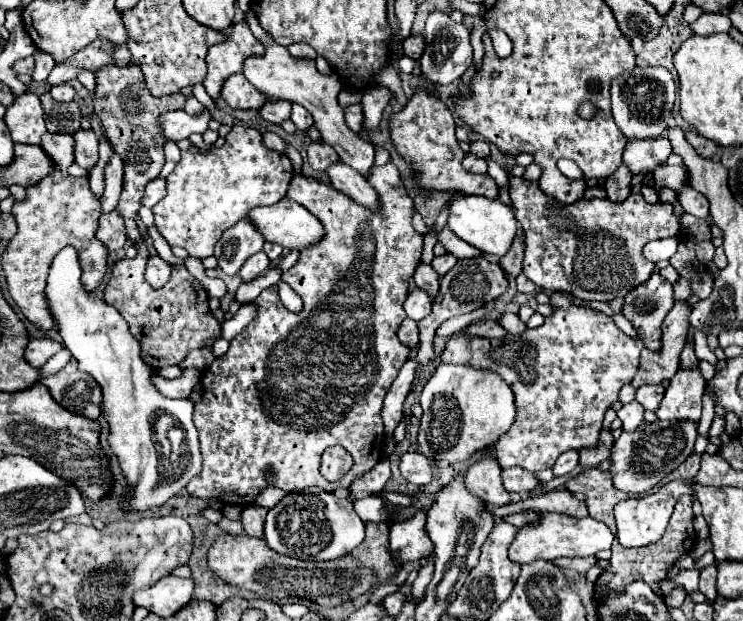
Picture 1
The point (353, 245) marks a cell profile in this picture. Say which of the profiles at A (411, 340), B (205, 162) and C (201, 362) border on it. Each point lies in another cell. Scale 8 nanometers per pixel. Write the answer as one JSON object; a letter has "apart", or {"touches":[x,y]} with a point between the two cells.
{"A":{"touches":[398,336]},"B":{"touches":[289,183]},"C":{"touches":[209,365]}}

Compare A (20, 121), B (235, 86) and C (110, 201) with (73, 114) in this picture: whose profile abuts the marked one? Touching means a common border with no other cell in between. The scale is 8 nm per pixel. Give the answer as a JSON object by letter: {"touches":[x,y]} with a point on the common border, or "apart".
{"A":{"touches":[43,113]},"B":"apart","C":"apart"}

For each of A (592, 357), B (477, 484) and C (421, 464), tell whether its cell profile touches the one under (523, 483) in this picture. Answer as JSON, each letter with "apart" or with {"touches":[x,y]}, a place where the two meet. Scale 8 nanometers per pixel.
{"A":{"touches":[520,467]},"B":{"touches":[503,483]},"C":"apart"}

